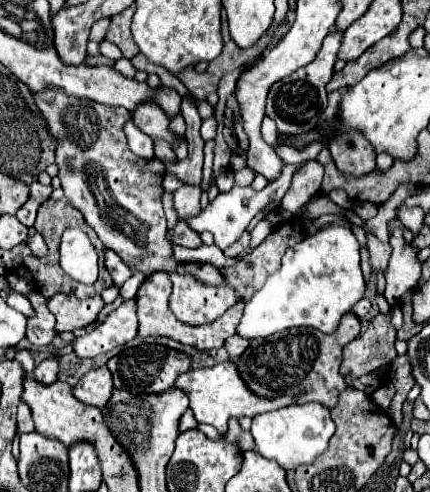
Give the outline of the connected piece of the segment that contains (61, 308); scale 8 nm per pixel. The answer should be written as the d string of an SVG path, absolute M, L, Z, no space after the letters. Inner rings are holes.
M58 293L48 299L48 309L56 315L56 331L74 331L78 327L90 325L100 309L104 307L104 301L96 295L90 299L76 299L66 293Z

